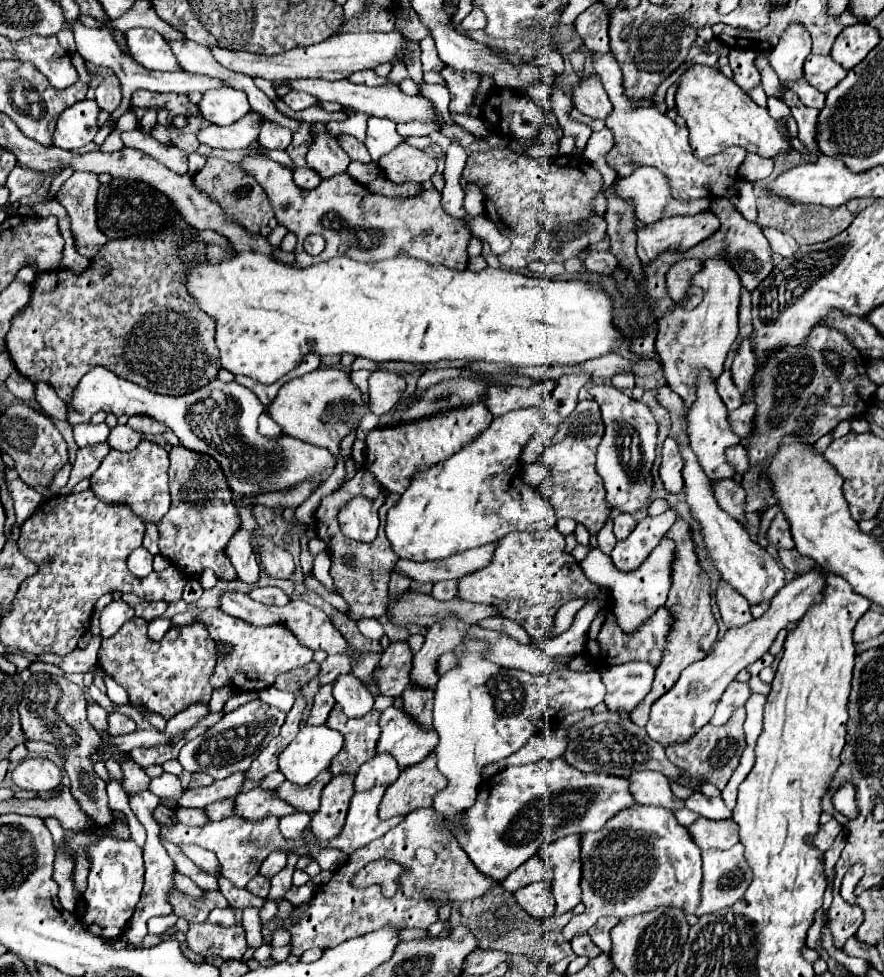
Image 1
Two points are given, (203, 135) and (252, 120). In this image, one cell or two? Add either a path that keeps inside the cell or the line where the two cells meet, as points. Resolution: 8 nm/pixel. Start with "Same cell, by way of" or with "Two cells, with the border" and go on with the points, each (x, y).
Same cell, by way of (245, 124)

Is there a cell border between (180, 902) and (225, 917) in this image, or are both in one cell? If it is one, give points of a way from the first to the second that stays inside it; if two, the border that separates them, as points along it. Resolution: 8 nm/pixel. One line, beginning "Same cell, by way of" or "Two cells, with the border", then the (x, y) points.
Two cells, with the border (207, 921), (208, 916), (210, 915), (210, 912), (212, 912), (212, 910), (224, 909), (229, 907)

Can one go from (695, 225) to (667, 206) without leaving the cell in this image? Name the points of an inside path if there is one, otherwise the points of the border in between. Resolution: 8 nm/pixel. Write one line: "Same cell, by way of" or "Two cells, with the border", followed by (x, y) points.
Two cells, with the border (646, 225), (657, 222), (657, 219), (677, 215), (693, 216), (710, 209)

